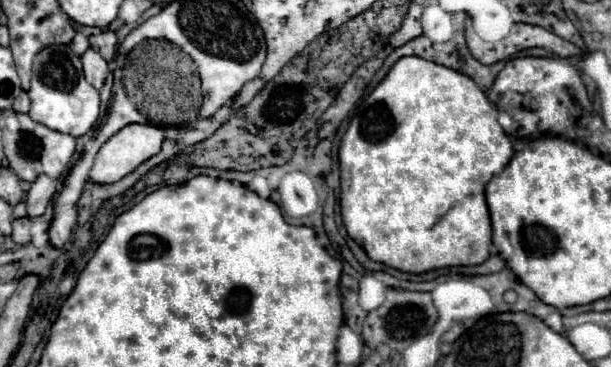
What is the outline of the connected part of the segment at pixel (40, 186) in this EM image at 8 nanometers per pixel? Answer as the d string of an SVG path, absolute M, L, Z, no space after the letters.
M40 174L36 178L36 182L32 182L32 188L26 196L28 216L42 216L54 196L54 192L56 192L56 182L52 178L48 178L46 174Z

